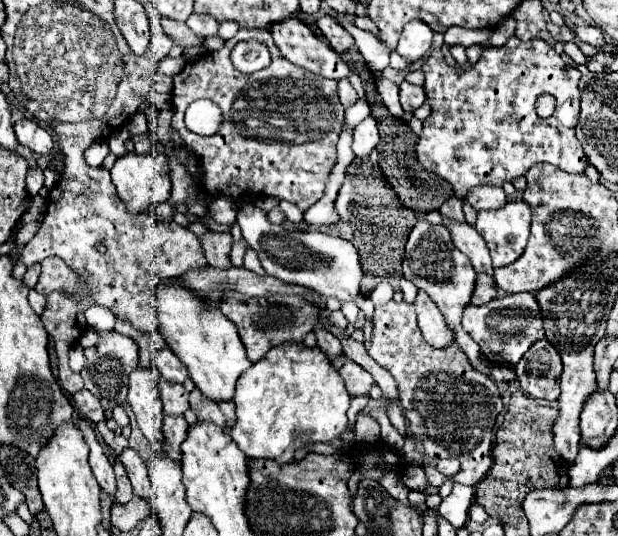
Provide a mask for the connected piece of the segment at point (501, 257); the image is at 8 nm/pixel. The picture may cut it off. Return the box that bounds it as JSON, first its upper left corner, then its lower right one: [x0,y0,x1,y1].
[476,200,530,268]

